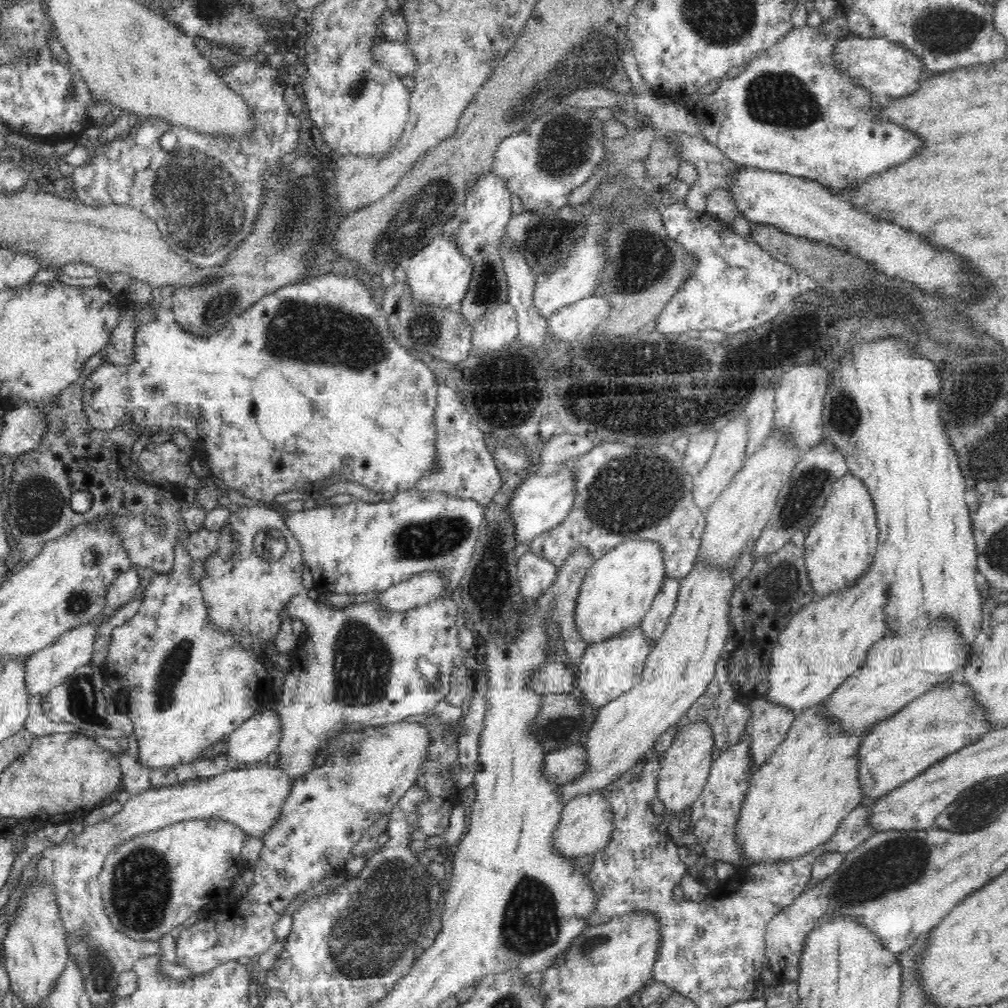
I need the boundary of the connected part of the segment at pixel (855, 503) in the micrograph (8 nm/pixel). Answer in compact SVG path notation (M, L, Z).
M846 471L834 481L821 514L812 523L804 540L804 558L808 575L816 587L816 596L822 595L822 590L836 590L853 581L874 560L879 530L870 487L864 479Z

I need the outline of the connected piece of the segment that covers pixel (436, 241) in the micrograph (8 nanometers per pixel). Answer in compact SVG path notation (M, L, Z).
M439 235L430 239L426 246L416 252L406 262L403 270L414 287L417 299L425 300L429 304L437 304L437 306L450 306L462 304L465 300L476 274L476 259L460 249L456 235Z

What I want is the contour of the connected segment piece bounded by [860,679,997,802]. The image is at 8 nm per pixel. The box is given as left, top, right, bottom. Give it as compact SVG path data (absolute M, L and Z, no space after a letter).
M959 679L936 686L874 726L866 736L860 748L860 765L867 797L872 802L891 794L950 754L976 744L984 734L996 730L996 726L972 684Z

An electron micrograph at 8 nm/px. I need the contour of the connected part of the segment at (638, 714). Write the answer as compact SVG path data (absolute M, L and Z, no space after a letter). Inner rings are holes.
M697 555L690 572L679 581L675 609L670 615L662 636L656 640L653 652L646 662L642 681L634 689L628 690L600 708L598 718L585 745L589 750L588 755L590 755L590 763L592 763L590 774L584 776L582 780L563 786L566 802L584 790L596 790L596 788L600 790L616 782L618 778L622 778L622 774L628 772L630 768L634 768L638 762L643 760L645 753L654 748L656 740L663 732L686 720L692 705L706 693L709 685L714 681L720 654L722 654L724 646L728 644L732 600L734 600L734 594L736 594L736 588L739 585L734 577L734 567L722 565L722 563L716 563L702 555Z

